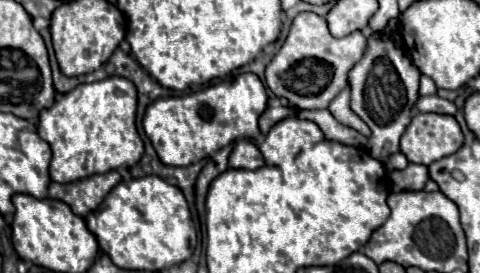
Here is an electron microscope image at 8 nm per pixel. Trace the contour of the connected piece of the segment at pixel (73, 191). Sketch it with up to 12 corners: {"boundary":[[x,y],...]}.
{"boundary":[[116,170],[70,184],[52,182],[48,196],[84,216],[118,182]]}

